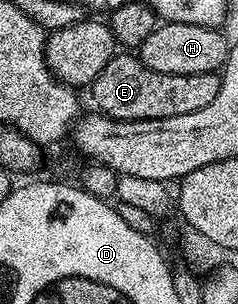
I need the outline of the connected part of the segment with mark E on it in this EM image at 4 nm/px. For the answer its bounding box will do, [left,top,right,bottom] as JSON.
[92,54,221,120]

